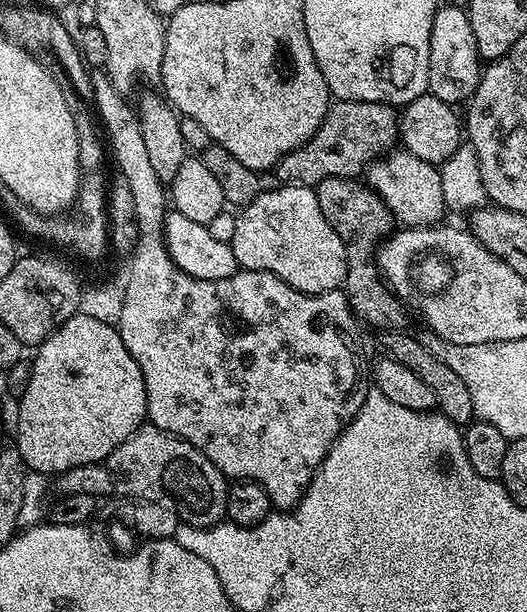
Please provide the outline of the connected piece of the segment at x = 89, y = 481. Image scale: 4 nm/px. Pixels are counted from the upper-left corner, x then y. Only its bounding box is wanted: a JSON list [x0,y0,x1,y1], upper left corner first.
[59,424,230,529]

